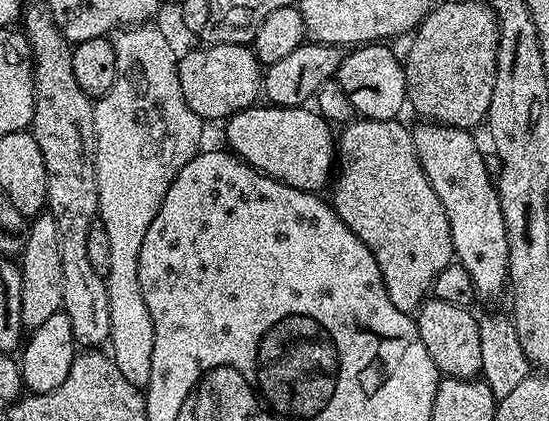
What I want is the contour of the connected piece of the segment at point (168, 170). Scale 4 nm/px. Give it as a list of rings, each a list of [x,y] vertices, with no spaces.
[[[154,24],[128,26],[113,31],[112,41],[116,52],[116,80],[112,84],[112,88],[108,88],[106,95],[94,102],[94,167],[96,168],[96,184],[98,185],[98,218],[108,232],[110,255],[112,256],[110,264],[108,264],[108,272],[104,276],[106,279],[106,291],[108,292],[108,304],[110,305],[110,337],[108,346],[111,346],[109,349],[112,351],[114,363],[116,368],[120,368],[120,373],[124,376],[124,380],[128,380],[128,384],[133,386],[145,388],[152,376],[154,325],[152,324],[152,316],[148,316],[148,304],[144,304],[144,296],[140,296],[140,272],[138,271],[140,268],[140,244],[144,244],[144,232],[148,232],[148,224],[152,224],[152,220],[156,216],[156,212],[160,208],[160,204],[164,200],[172,180],[176,180],[180,168],[184,168],[184,164],[188,164],[188,160],[192,160],[195,154],[199,153],[200,147],[203,145],[201,142],[204,120],[196,112],[192,112],[192,108],[188,108],[188,104],[180,92],[178,58],[176,53],[174,54],[173,48],[170,47],[170,42],[166,39],[164,31],[157,30]]]

